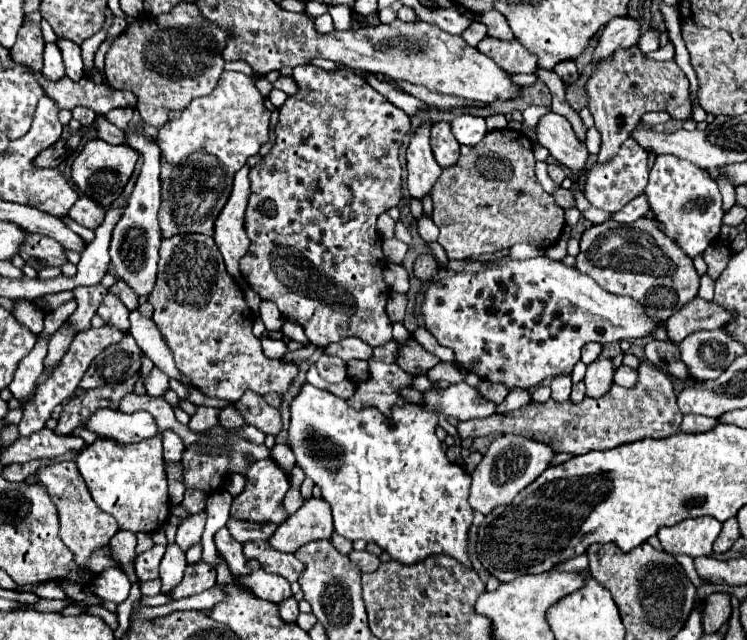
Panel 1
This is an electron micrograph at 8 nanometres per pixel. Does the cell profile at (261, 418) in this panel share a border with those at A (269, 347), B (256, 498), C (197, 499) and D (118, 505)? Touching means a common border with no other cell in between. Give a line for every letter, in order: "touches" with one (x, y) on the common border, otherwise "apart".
A: apart
B: apart
C: apart
D: apart

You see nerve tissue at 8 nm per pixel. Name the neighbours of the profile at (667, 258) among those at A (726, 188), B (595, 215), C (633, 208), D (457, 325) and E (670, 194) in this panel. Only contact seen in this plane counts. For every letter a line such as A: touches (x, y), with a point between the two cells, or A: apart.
A: apart
B: touches (601, 222)
C: touches (625, 223)
D: touches (619, 295)
E: touches (672, 240)

